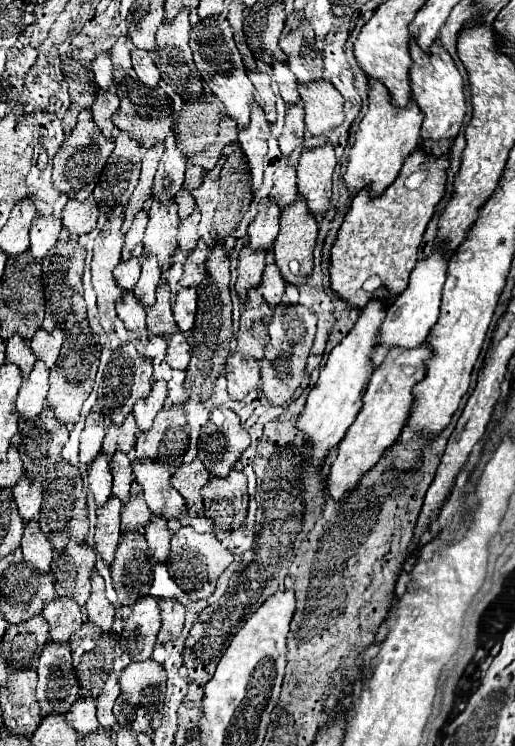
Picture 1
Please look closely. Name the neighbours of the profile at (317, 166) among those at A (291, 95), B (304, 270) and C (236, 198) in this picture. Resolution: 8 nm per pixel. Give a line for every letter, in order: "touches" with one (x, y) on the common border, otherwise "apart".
A: apart
B: touches (308, 207)
C: apart

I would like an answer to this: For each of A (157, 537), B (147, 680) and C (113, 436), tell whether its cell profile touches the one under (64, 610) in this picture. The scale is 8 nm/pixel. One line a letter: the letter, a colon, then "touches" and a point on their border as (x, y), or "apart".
A: apart
B: apart
C: apart

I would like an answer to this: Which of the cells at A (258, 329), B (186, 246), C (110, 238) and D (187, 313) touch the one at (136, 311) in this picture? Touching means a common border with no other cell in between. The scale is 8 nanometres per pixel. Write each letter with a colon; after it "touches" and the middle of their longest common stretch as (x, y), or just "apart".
A: apart
B: apart
C: touches (117, 303)
D: apart

